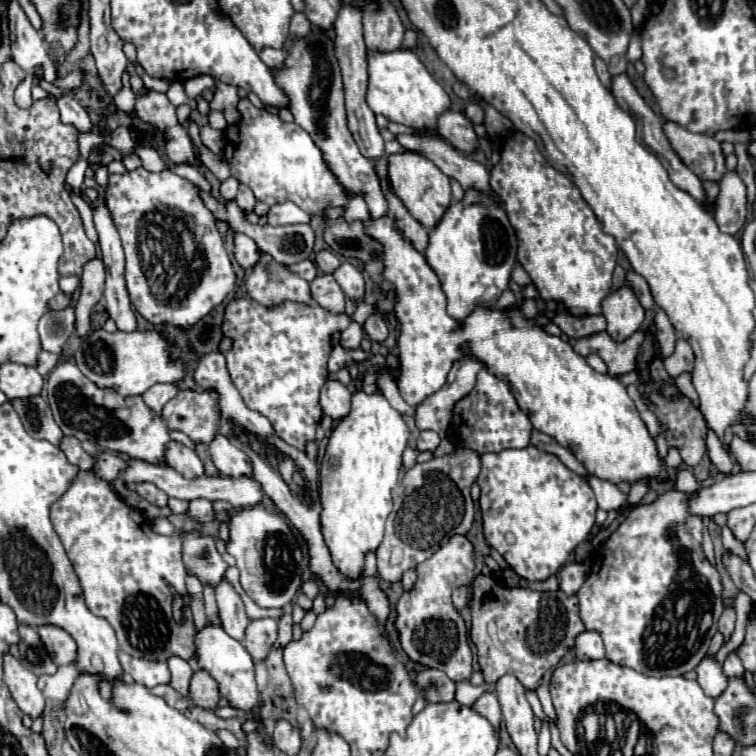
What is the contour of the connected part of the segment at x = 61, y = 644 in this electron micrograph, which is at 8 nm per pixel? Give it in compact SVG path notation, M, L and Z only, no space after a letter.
M39 626L39 636L57 666L75 664L77 660L77 644L75 640L59 626Z

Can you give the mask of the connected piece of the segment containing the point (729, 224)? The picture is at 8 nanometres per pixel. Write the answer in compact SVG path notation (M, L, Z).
M733 170L721 178L721 192L715 202L715 220L721 232L735 234L747 218L747 190L741 176Z

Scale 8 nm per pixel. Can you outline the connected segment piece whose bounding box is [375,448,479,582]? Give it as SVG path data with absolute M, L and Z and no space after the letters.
M461 448L459 452L443 458L433 458L409 468L401 484L393 492L393 512L385 524L385 538L375 550L381 580L397 582L401 574L427 560L443 542L447 542L451 528L453 536L465 536L475 518L475 506L471 500L471 484L479 476L479 454Z

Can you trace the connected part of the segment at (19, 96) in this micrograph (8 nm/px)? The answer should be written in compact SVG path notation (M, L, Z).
M27 76L15 90L15 104L19 108L29 108L33 104L33 98L31 98L31 76Z

